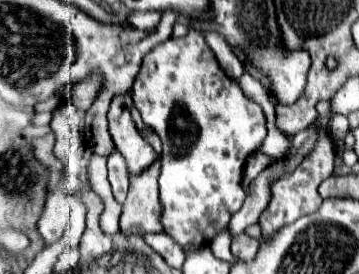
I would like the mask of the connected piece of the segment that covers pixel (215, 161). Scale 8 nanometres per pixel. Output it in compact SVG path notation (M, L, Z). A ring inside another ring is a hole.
M192 27L184 37L172 37L166 43L156 45L142 59L136 85L132 87L132 99L144 123L158 133L164 145L158 177L164 231L172 235L180 247L190 243L208 245L244 203L242 167L246 157L256 151L266 137L266 115L262 107L244 95L238 81L224 73L216 55L206 45L204 33Z

